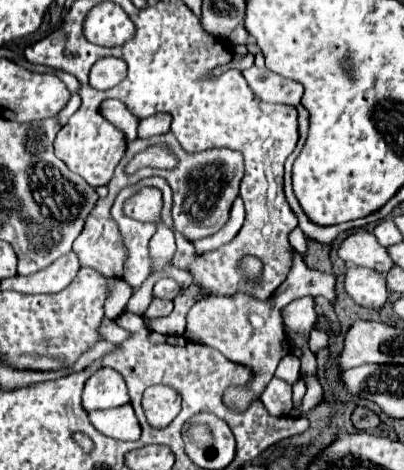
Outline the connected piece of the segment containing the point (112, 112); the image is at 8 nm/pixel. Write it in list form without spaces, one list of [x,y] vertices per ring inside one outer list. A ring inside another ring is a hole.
[[[107,99],[100,105],[100,113],[106,117],[110,123],[124,133],[128,141],[133,141],[138,135],[138,117],[134,117],[128,107],[124,107],[118,99]]]

